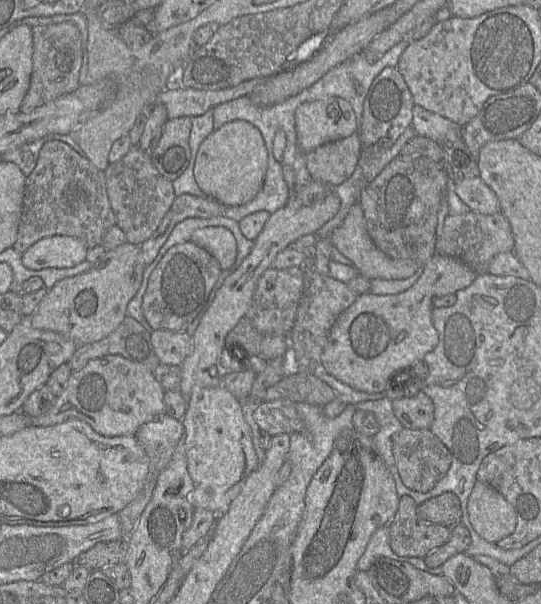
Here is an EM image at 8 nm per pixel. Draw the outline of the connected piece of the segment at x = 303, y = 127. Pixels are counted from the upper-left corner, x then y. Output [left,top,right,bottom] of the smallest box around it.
[295,97,358,154]

